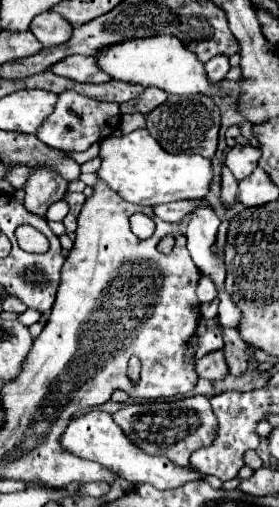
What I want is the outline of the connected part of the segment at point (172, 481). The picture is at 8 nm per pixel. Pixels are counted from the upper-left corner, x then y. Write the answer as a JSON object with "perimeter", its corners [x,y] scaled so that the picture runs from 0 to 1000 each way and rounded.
{"perimeter":[[[330,809],[308,813],[294,821],[272,821],[244,832],[244,844],[229,852],[229,860],[215,860],[215,880],[301,907],[330,907],[366,915],[373,923],[401,927],[409,935],[423,935],[430,943],[459,947],[459,951],[530,951],[566,966],[602,966],[602,963],[638,963],[667,951],[710,947],[724,943],[717,931],[688,927],[688,923],[645,923],[631,915],[616,915],[602,903],[581,899],[530,899],[516,895],[502,884],[487,884],[430,848],[430,840],[401,828],[401,821],[387,813],[366,809]]]}

